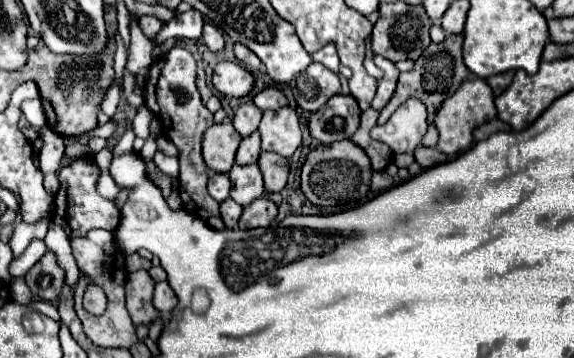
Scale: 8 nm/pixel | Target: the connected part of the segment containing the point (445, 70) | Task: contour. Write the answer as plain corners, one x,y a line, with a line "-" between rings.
460,33
460,35
446,35
446,39
442,43
434,43
432,41
428,45
428,49
422,53
422,57
418,57
414,61
414,69
406,71
406,73
400,73
394,97
380,111
380,117
378,117
380,125
386,123
390,119
390,115
396,111
396,107
400,103
404,103
406,99
410,99
410,97
420,99
422,103
426,103
428,113
434,113
450,95
454,95
458,91
458,87
462,85
462,81
466,81
466,77
470,73
466,69
466,65
464,65
464,57
462,57
462,37
464,35

